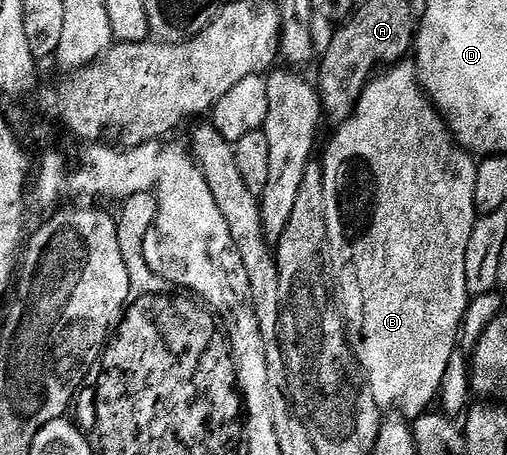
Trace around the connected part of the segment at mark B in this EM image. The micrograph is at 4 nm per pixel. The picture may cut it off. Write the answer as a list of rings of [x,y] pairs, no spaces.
[[[404,60],[390,68],[384,69],[382,73],[371,79],[363,90],[362,96],[359,98],[358,104],[355,106],[353,116],[349,121],[338,127],[334,131],[335,135],[331,138],[331,143],[327,146],[327,155],[321,158],[323,167],[323,179],[325,180],[325,224],[327,225],[327,252],[329,255],[329,274],[333,279],[333,294],[337,299],[338,309],[341,311],[343,325],[345,327],[345,337],[351,344],[351,351],[355,354],[355,359],[359,361],[360,367],[365,375],[365,381],[373,392],[373,396],[377,400],[380,408],[392,406],[392,411],[398,412],[404,419],[414,420],[421,414],[428,413],[432,409],[431,401],[434,403],[439,396],[439,389],[443,383],[445,376],[445,368],[449,368],[449,360],[453,356],[453,352],[457,348],[457,339],[460,337],[460,326],[463,325],[463,317],[466,314],[467,305],[469,303],[469,295],[467,292],[467,281],[465,280],[465,252],[469,248],[469,236],[473,236],[473,228],[477,221],[477,209],[474,202],[474,189],[477,186],[477,176],[479,167],[476,159],[472,157],[468,151],[464,150],[458,142],[455,141],[454,134],[447,129],[447,123],[439,111],[431,105],[431,99],[427,97],[427,93],[423,90],[423,85],[419,83],[419,73],[415,71],[415,63],[411,60]]]

